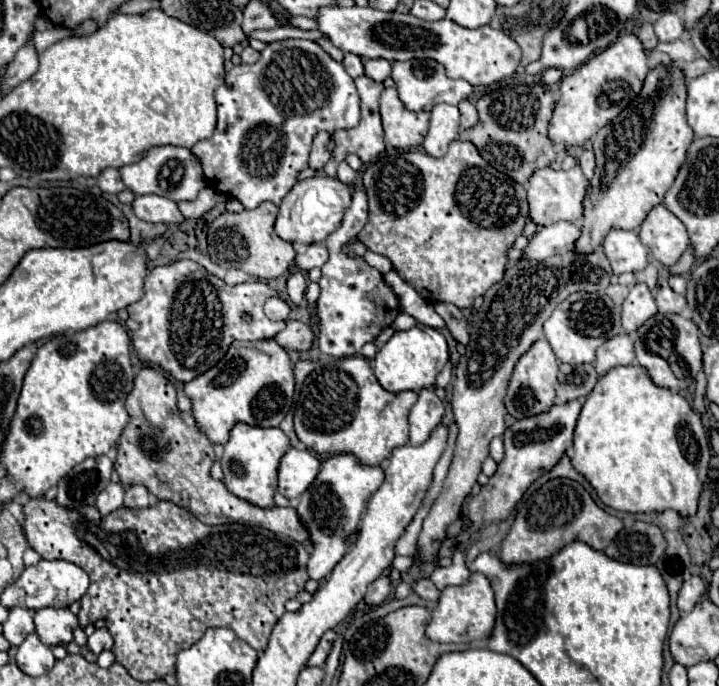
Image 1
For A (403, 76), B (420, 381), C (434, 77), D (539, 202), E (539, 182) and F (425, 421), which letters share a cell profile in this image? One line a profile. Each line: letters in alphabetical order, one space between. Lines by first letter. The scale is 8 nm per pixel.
A C
B
D E
F

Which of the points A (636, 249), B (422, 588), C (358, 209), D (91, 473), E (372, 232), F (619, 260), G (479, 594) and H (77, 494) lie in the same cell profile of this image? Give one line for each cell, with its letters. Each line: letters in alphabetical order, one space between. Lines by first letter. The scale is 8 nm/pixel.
A F
B
C
D H
E
G

